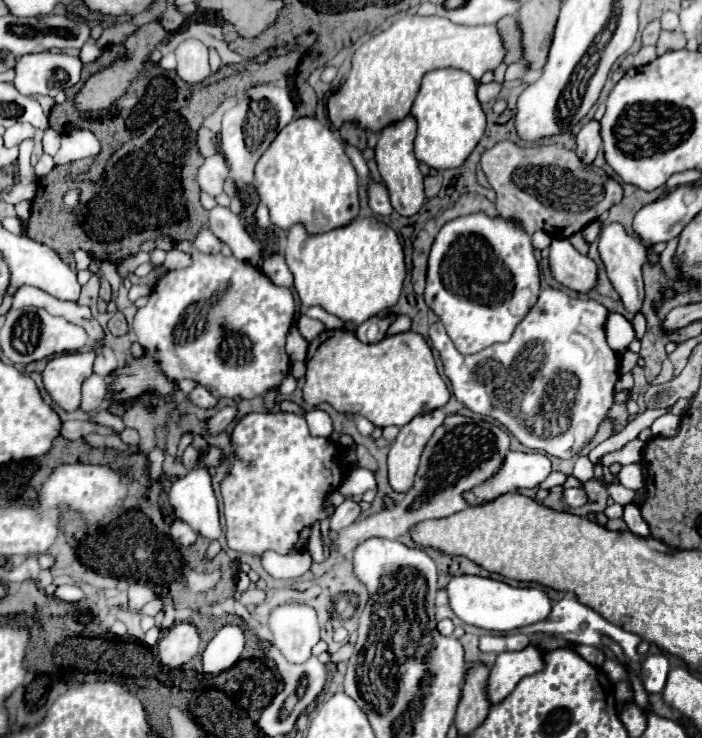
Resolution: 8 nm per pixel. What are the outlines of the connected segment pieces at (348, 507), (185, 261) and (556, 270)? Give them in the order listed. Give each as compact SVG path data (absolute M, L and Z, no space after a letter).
M346 500L346 502L342 502L338 508L336 508L336 512L334 512L334 516L330 518L330 530L342 530L342 528L348 528L350 524L354 524L354 520L358 520L358 516L362 514L362 508L360 508L360 504L356 504L354 500Z
M172 248L172 250L168 252L168 256L166 256L164 266L166 266L168 270L186 268L186 266L190 266L190 254L188 254L188 252L182 252L182 250L178 250L178 248Z
M566 238L552 240L550 270L558 282L582 294L590 292L598 282L598 268L594 260L580 254Z

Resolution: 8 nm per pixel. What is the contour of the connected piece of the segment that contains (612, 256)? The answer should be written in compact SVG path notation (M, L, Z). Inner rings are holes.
M608 224L608 226L604 226L604 230L600 234L598 252L600 252L600 258L606 266L606 272L608 272L608 278L612 282L614 290L620 294L620 300L622 300L624 308L632 316L636 316L642 310L642 304L644 304L644 282L642 282L640 268L646 262L648 246L642 246L638 240L628 236L620 224Z

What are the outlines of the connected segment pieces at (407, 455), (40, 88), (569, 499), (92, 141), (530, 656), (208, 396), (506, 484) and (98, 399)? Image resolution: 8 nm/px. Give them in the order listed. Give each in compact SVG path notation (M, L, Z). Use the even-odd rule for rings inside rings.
M436 408L434 412L426 412L426 416L414 416L410 424L400 428L388 452L388 482L396 494L406 494L414 486L422 450L444 416L446 414Z
M34 52L20 56L14 66L14 86L24 96L56 96L80 80L82 62L60 52Z
M566 488L562 498L564 498L564 502L568 506L582 506L582 504L586 504L586 492L582 488Z
M72 130L62 136L62 146L54 156L54 164L70 164L88 156L96 156L100 152L100 142L90 130Z
M528 644L524 650L518 652L498 654L496 664L490 670L490 682L488 682L490 702L504 700L524 676L536 674L544 666L546 666L544 650L536 644Z
M196 386L196 388L188 394L188 398L190 398L196 406L200 406L200 408L204 408L204 410L210 410L210 408L214 408L214 406L218 404L218 398L216 398L210 390L206 390L204 386Z
M508 452L500 470L482 482L478 488L464 492L462 498L468 506L482 506L494 502L498 496L514 492L518 488L536 488L552 472L550 460L538 452Z
M92 374L84 384L82 384L82 402L80 410L84 412L96 412L106 396L106 382L102 376Z

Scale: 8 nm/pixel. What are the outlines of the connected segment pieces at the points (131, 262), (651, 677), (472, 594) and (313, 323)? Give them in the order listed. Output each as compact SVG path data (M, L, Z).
M138 252L138 254L134 254L134 256L128 256L126 260L122 260L122 262L118 264L118 268L120 268L120 276L126 278L126 274L130 274L138 264L148 262L148 260L150 260L150 254L146 254L146 252Z
M652 654L642 664L642 682L648 694L658 694L666 686L668 678L668 660L664 654Z
M470 574L454 576L448 582L446 592L450 598L452 612L464 624L472 624L472 626L478 626L484 630L494 630L494 632L510 632L510 630L516 630L522 626L530 626L534 622L544 620L552 610L552 602L544 590L514 588L506 582L482 578L482 576L470 576Z
M304 314L298 318L298 324L296 324L296 326L298 326L300 334L302 334L308 342L312 342L312 340L314 340L320 332L324 332L324 328L326 328L320 320L312 320L312 318L304 316Z

